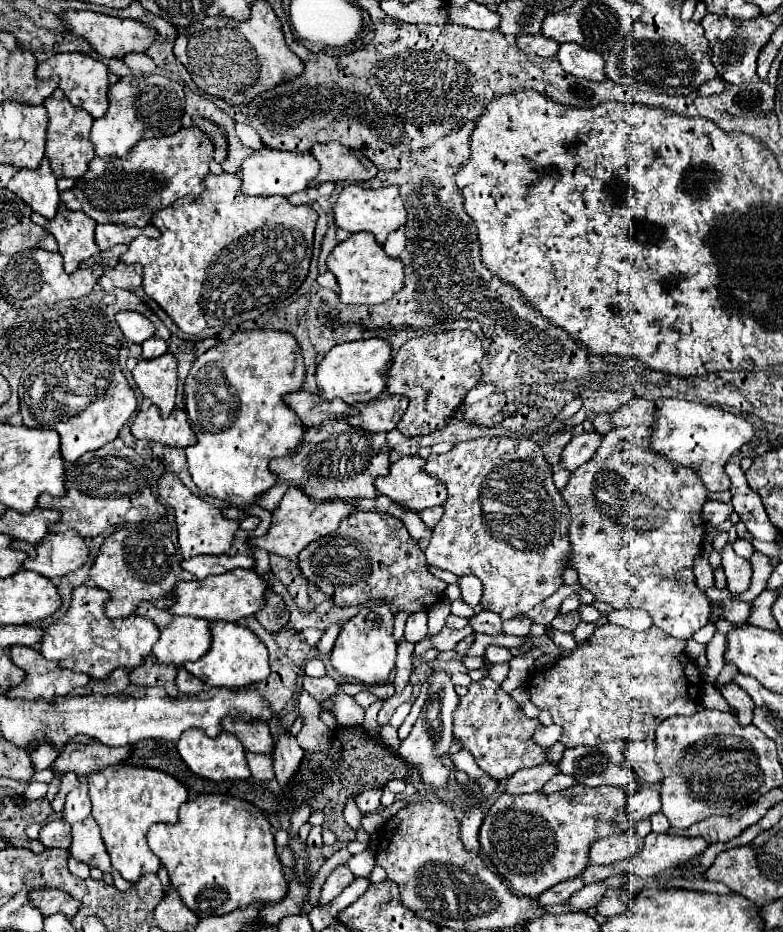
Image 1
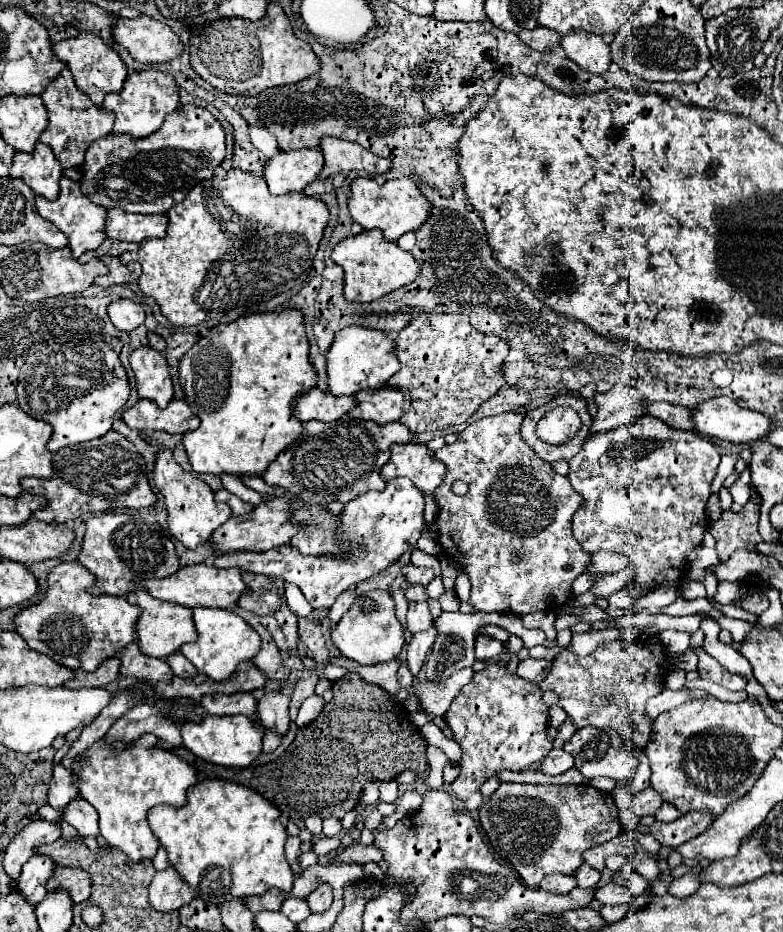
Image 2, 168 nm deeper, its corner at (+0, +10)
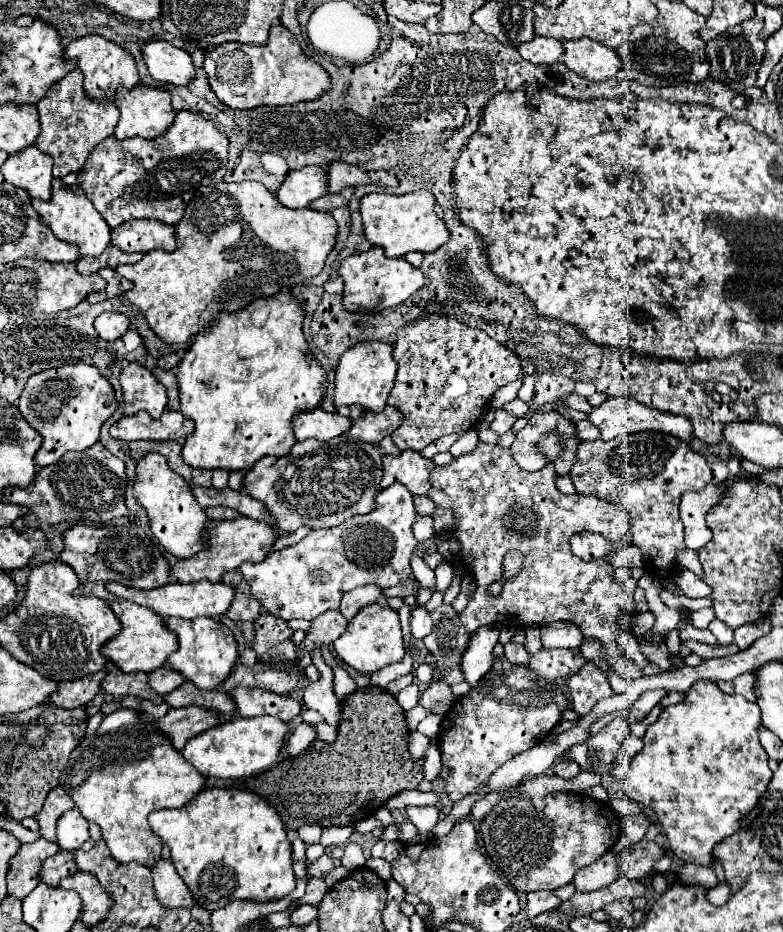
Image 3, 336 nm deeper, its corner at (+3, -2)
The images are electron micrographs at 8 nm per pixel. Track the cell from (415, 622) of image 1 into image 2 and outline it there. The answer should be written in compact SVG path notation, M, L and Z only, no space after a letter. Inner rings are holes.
M411 602L409 610L407 610L407 628L413 634L417 634L417 632L423 632L431 626L433 626L433 618L427 608L427 602Z

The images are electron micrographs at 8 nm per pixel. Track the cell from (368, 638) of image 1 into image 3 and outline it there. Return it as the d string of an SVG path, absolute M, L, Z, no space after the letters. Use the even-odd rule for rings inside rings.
M378 602L364 606L352 618L352 622L348 622L346 632L340 638L336 638L332 644L334 644L336 654L344 660L344 664L348 664L350 668L354 668L362 674L378 672L380 668L400 662L404 658L404 642L402 642L398 612L392 610L390 606L378 604Z

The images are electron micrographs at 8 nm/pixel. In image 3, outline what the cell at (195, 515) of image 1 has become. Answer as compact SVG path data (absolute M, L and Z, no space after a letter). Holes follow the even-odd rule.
M146 454L138 462L138 482L134 486L136 500L146 508L146 514L150 518L150 528L152 534L158 538L158 542L166 548L176 558L190 558L198 554L206 544L204 544L204 530L210 522L206 516L204 508L196 504L192 488L178 476L174 470L168 468L166 458L160 454Z

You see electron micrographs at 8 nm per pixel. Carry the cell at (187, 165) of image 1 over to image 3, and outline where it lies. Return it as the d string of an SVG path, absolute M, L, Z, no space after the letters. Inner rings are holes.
M182 110L176 114L174 124L154 140L130 138L130 140L116 140L108 136L100 142L88 156L82 172L78 172L78 186L84 190L88 200L96 206L102 218L108 222L110 228L116 228L134 218L150 218L162 224L176 224L184 216L188 202L194 198L200 186L214 186L222 182L226 174L226 158L228 158L228 138L222 134L210 120Z

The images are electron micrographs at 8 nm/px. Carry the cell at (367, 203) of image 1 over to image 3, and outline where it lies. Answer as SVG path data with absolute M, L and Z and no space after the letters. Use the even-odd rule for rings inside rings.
M410 192L404 196L366 194L360 200L360 216L364 222L364 238L374 246L382 246L388 258L400 258L410 250L432 252L448 242L448 230L436 210L432 192Z

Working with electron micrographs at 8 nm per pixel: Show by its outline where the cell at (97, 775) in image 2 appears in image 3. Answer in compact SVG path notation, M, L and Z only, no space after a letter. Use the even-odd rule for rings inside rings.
M120 708L108 714L98 726L98 730L76 746L60 776L60 786L66 788L66 792L70 792L78 812L88 822L94 822L100 826L102 840L110 848L110 854L114 856L114 860L122 864L138 862L148 868L152 868L160 860L160 850L162 850L160 838L148 826L148 820L146 820L148 814L162 808L186 806L204 788L204 782L206 782L204 776L196 768L190 768L184 756L172 748L172 744L152 726L152 722L142 724L136 712L128 708Z

